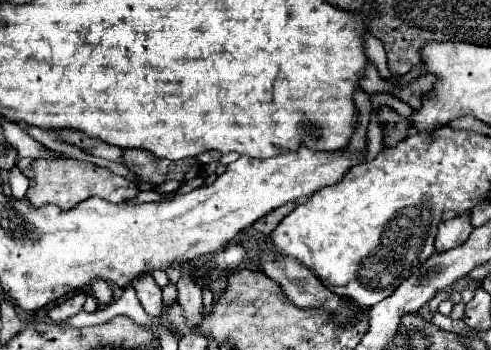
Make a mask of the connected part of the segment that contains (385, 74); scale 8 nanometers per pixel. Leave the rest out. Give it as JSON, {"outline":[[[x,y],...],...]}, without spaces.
{"outline":[[[371,33],[365,35],[365,51],[367,51],[369,61],[375,63],[375,67],[379,69],[381,77],[383,77],[383,79],[393,79],[393,75],[391,75],[389,69],[387,69],[387,55],[385,55],[383,43],[381,43],[379,39],[375,39]]]}

